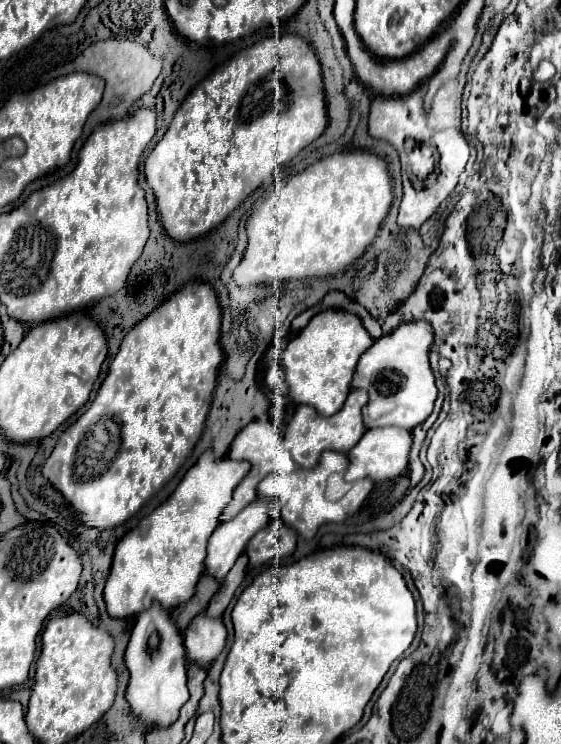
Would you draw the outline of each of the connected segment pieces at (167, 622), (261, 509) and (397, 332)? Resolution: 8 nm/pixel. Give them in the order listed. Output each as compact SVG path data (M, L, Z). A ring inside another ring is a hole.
M151 604L149 610L137 616L137 622L131 632L131 640L125 652L125 666L131 674L127 700L131 704L131 712L141 720L149 722L149 726L169 726L177 720L181 706L187 702L187 656L183 648L183 636L179 628L173 624L169 612L159 604ZM151 636L157 636L159 642L155 648L149 646Z
M257 498L243 508L233 520L221 522L209 538L205 570L219 582L233 568L247 542L269 524L269 506L265 498Z
M405 322L389 332L389 336L375 340L375 344L361 354L353 376L353 388L367 388L369 392L367 412L363 412L367 428L399 426L411 432L427 420L437 398L435 376L429 366L429 350L433 340L435 336L429 322Z

